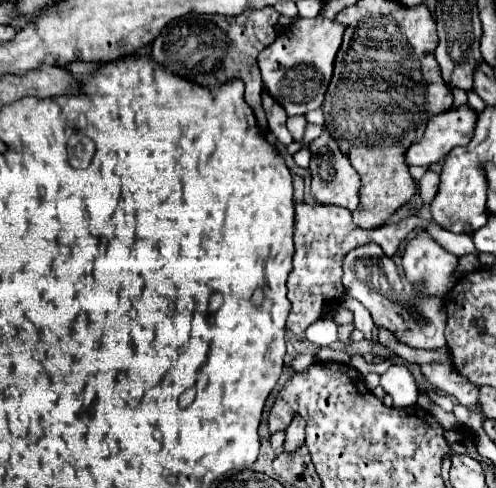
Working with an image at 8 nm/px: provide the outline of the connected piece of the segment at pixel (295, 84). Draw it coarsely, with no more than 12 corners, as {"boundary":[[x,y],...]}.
{"boundary":[[295,19],[261,51],[287,115],[323,105],[345,25]]}

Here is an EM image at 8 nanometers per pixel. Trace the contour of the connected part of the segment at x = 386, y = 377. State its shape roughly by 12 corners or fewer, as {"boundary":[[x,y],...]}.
{"boundary":[[405,365],[381,375],[395,407],[417,403],[417,381]]}

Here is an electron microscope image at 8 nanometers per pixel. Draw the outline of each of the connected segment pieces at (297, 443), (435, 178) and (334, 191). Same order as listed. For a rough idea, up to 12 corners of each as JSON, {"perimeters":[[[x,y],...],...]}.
{"perimeters":[[[301,417],[285,431],[283,451],[297,451],[305,439]],[[427,171],[419,181],[423,201],[433,201],[439,187],[439,175]],[[323,131],[311,145],[311,195],[355,211],[359,177]]]}

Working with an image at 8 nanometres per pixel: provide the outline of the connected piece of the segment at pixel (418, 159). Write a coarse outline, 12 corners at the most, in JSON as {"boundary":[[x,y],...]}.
{"boundary":[[459,105],[431,117],[409,165],[439,163],[471,141],[477,113]]}

